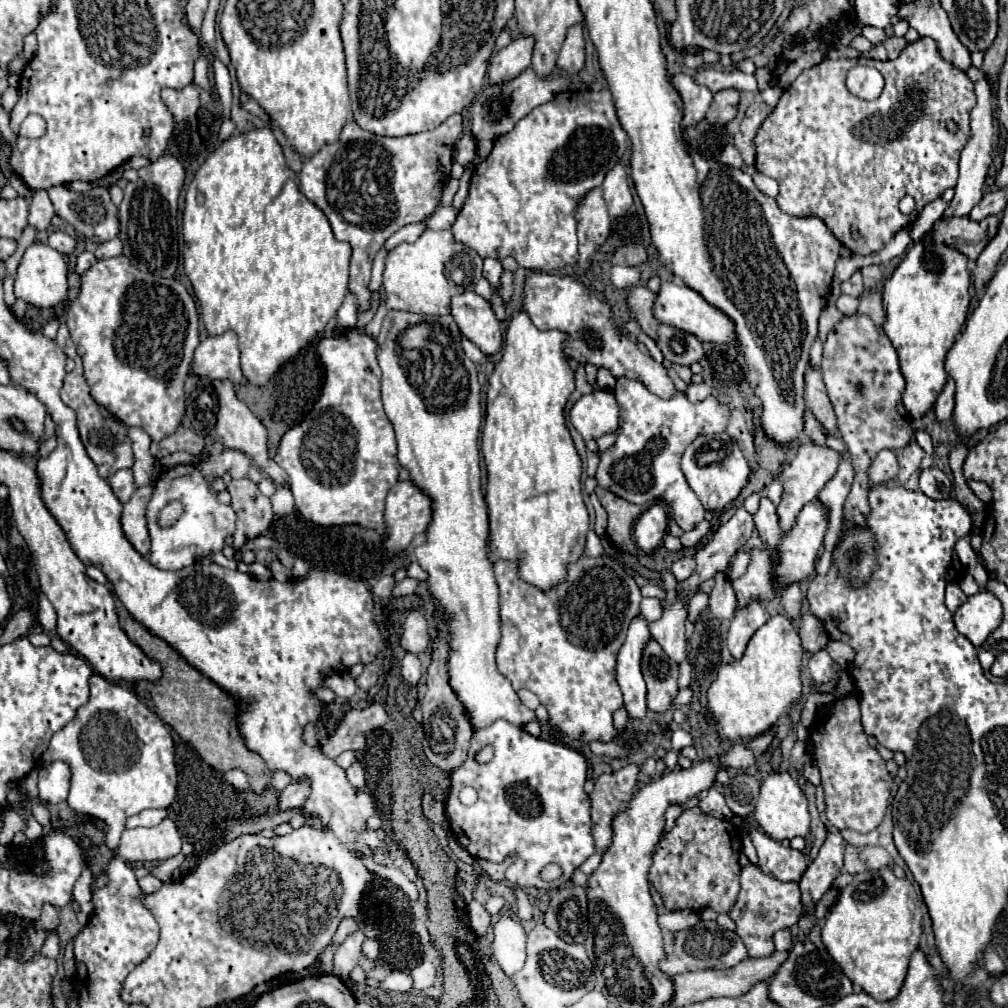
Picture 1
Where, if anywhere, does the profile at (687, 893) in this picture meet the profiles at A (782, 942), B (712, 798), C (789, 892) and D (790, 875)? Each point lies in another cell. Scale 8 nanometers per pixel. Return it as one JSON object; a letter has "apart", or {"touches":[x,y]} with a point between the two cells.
{"A":"apart","B":{"touches":[713,815]},"C":{"touches":[739,890]},"D":{"touches":[738,826]}}

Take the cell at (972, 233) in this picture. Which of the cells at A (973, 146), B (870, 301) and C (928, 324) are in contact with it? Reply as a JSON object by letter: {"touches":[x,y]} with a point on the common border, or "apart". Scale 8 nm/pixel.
{"A":{"touches":[955,215]},"B":"apart","C":{"touches":[951,247]}}

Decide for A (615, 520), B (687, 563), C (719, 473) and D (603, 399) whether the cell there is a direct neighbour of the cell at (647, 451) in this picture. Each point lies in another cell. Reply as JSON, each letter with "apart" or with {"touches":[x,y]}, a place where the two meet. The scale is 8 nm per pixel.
{"A":{"touches":[621,497]},"B":"apart","C":{"touches":[683,470]},"D":{"touches":[617,403]}}

